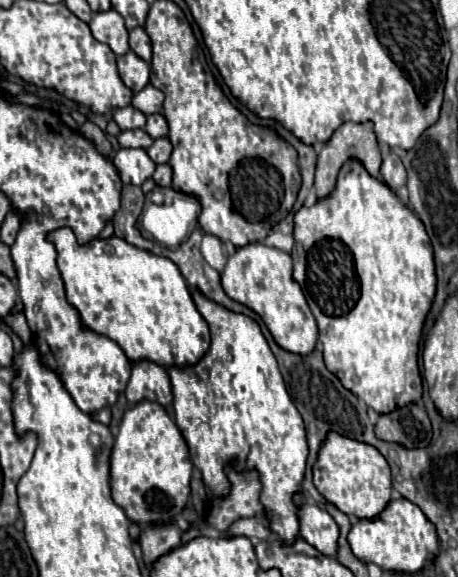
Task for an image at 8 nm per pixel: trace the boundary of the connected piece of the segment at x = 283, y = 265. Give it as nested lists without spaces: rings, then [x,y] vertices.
[[[262,241],[238,247],[236,253],[228,257],[220,273],[220,283],[234,301],[248,305],[264,319],[266,327],[282,349],[290,349],[292,353],[310,353],[310,349],[314,349],[318,341],[316,319],[300,285],[292,279],[292,257],[286,251],[268,247]]]

